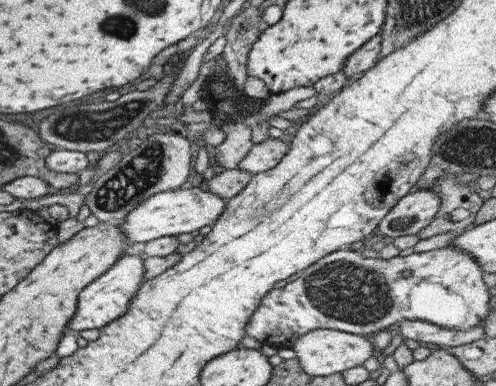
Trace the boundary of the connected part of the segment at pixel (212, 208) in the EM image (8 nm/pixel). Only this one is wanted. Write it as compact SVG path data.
M193 186L187 190L175 189L157 192L137 204L127 218L119 225L129 243L147 243L161 236L176 236L179 234L199 231L202 226L211 225L221 216L225 208L225 200L219 199L213 192L203 191Z

